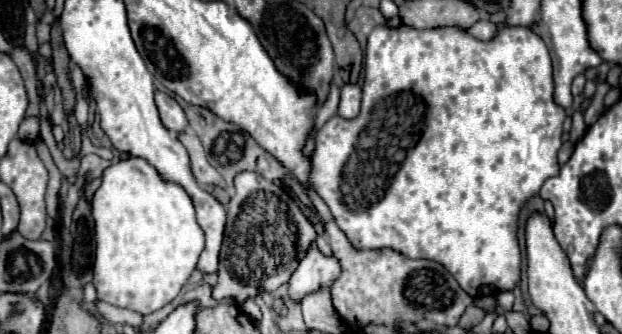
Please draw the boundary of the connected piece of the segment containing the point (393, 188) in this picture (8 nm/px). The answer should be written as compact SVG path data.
M406 24L398 28L378 26L368 36L366 60L364 60L364 92L360 114L352 120L342 116L332 116L316 134L316 148L312 154L312 186L330 206L330 212L338 224L338 228L348 236L348 240L358 248L392 248L408 258L428 258L434 262L442 262L466 294L472 298L490 296L502 290L514 290L520 282L520 244L518 244L518 216L522 206L540 192L542 184L560 172L558 150L562 146L562 124L566 118L564 108L554 102L554 82L552 82L552 64L550 52L542 38L534 34L530 28L522 26L506 26L500 28L498 34L488 40L476 40L464 30L456 30L452 26L416 30Z

